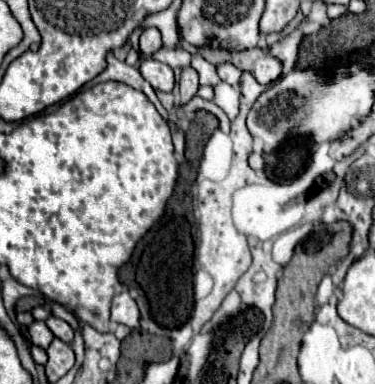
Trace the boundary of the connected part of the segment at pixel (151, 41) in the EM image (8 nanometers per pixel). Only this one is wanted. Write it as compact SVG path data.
M147 27L147 29L143 29L141 39L139 39L139 45L141 45L141 51L143 51L145 55L155 53L155 51L161 49L161 45L163 45L163 41L161 41L161 31L159 31L157 27Z

